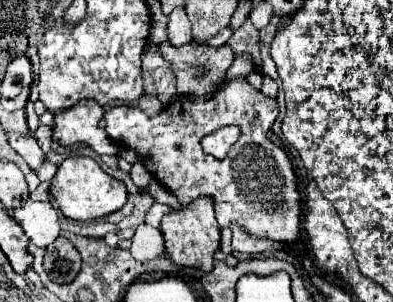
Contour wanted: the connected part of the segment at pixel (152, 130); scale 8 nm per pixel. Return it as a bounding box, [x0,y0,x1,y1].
[104,78,302,244]

